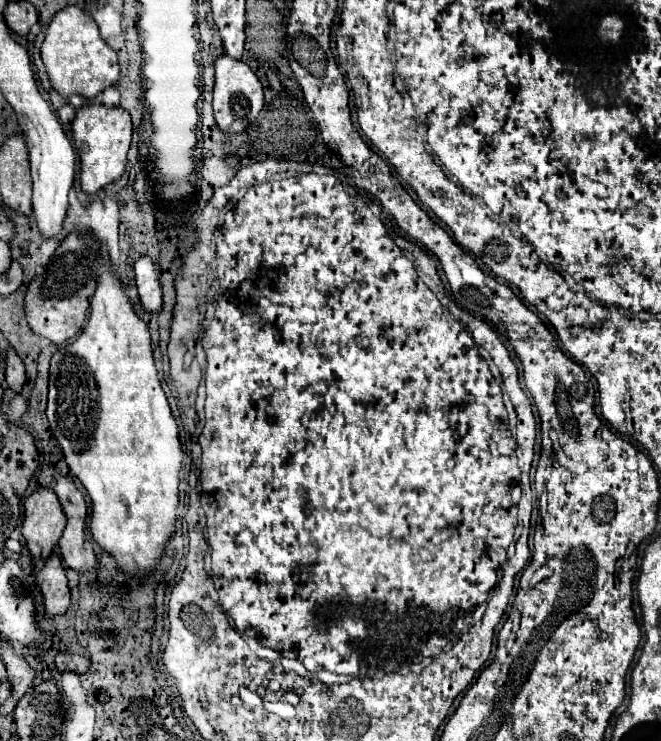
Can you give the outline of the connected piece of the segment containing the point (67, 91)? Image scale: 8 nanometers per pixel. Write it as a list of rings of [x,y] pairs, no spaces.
[[[67,4],[53,16],[47,28],[45,42],[41,46],[41,58],[47,68],[51,86],[63,96],[81,94],[85,98],[95,98],[109,86],[115,86],[119,78],[117,52],[103,40],[97,22],[77,4]]]

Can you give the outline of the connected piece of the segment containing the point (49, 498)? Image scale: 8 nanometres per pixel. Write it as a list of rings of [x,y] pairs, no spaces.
[[[37,488],[23,502],[23,536],[33,560],[47,558],[57,546],[65,528],[65,512],[51,488]]]

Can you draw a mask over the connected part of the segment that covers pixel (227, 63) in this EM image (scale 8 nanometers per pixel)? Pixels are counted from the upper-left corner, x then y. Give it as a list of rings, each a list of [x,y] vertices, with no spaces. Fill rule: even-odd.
[[[221,54],[215,60],[215,88],[213,88],[213,112],[217,126],[231,134],[241,132],[255,120],[261,108],[263,108],[263,86],[257,80],[255,72],[245,62]]]

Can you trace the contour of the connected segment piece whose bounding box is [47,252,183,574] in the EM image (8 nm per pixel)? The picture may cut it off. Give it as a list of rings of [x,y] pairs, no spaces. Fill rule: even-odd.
[[[97,252],[97,290],[89,298],[89,306],[89,320],[77,340],[67,344],[67,356],[63,346],[51,358],[47,418],[69,470],[91,496],[91,536],[117,558],[123,570],[135,574],[135,570],[149,570],[157,562],[165,542],[175,532],[177,484],[183,452],[177,424],[155,368],[149,328],[137,316],[109,256],[101,252]]]

